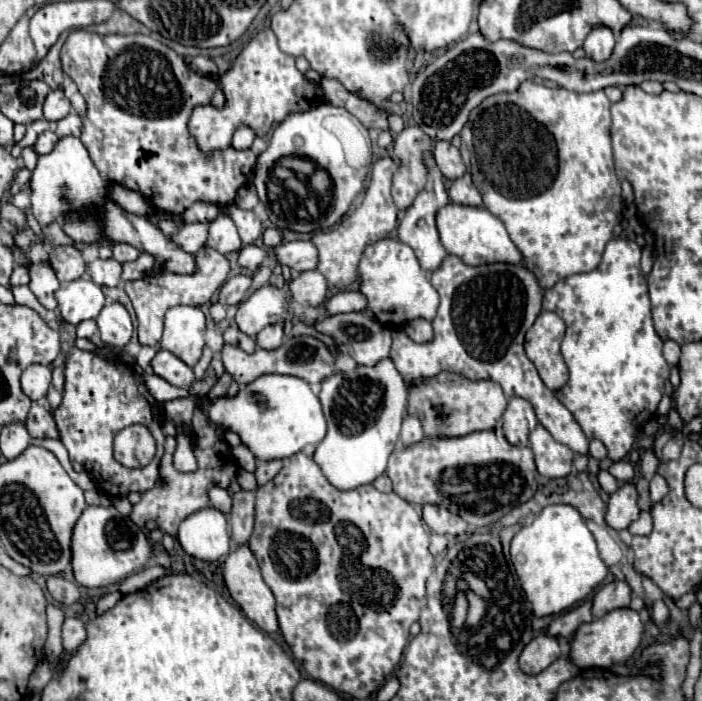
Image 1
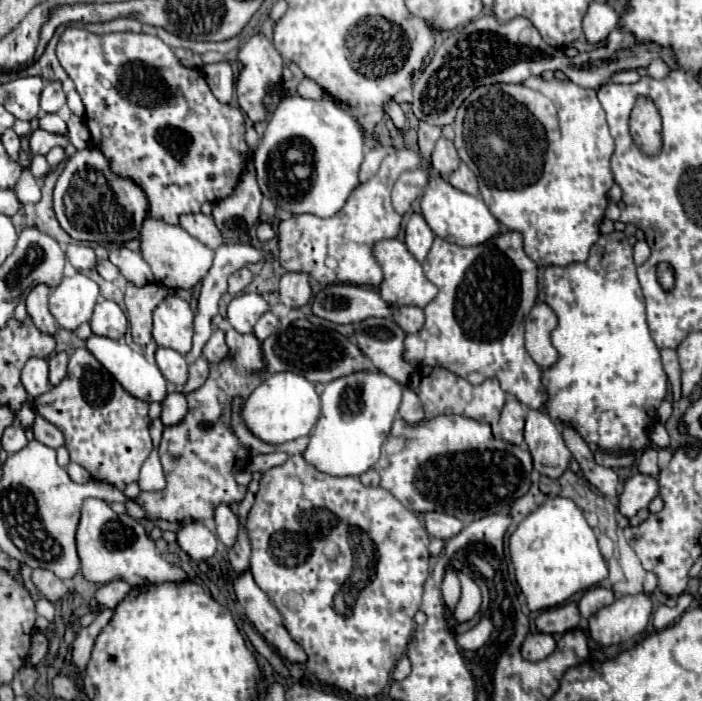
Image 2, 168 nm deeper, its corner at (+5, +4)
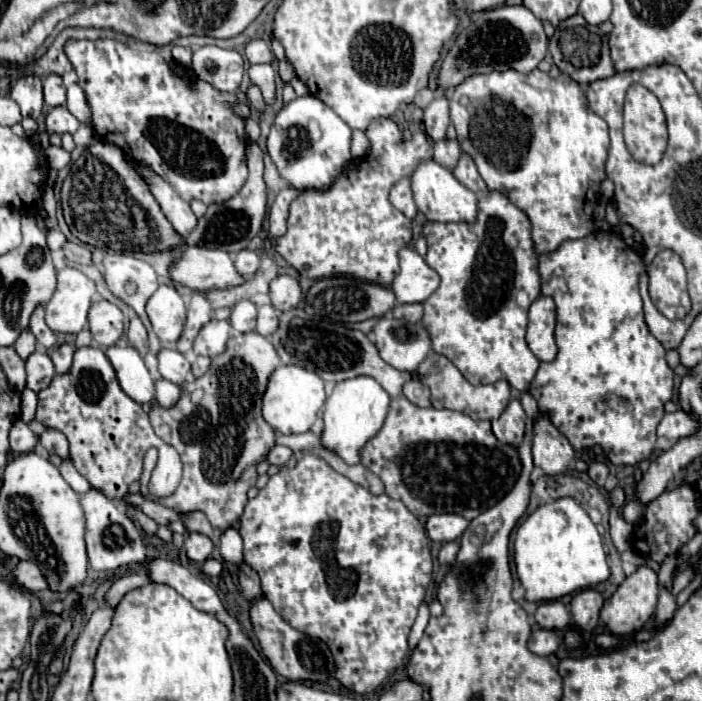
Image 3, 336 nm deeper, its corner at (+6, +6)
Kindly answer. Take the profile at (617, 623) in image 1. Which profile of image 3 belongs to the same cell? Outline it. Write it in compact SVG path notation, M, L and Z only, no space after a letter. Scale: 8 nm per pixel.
M639 566L631 576L625 578L625 582L617 588L617 592L605 602L601 610L601 620L607 624L607 628L617 636L631 636L639 632L645 622L653 616L657 606L657 594L659 594L659 580L657 572L649 566Z

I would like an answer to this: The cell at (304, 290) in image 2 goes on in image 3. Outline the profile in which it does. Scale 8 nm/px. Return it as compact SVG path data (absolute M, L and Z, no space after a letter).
M277 276L269 286L269 298L271 298L273 306L281 312L295 308L299 304L301 296L303 294L301 294L299 282L291 276Z

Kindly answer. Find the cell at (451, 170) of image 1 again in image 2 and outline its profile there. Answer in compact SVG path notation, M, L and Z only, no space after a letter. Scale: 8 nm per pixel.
M440 138L436 142L434 152L432 152L432 166L434 166L434 170L438 170L440 174L448 176L448 174L452 174L458 168L458 164L460 164L460 156L458 156L452 140Z

